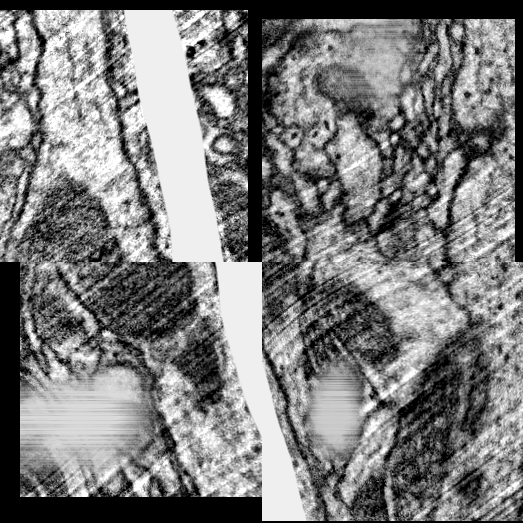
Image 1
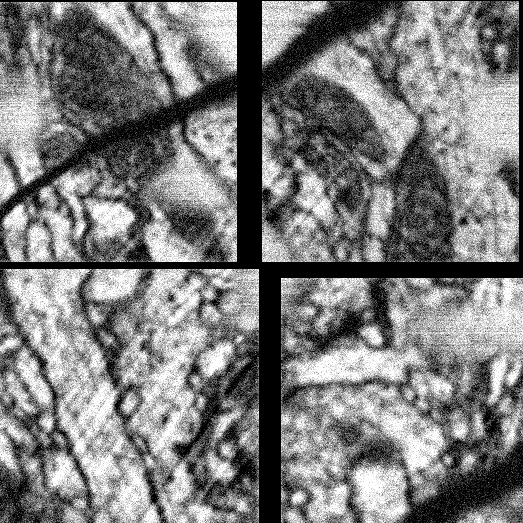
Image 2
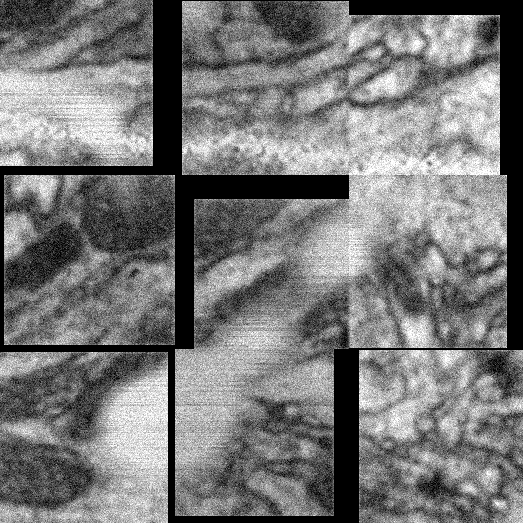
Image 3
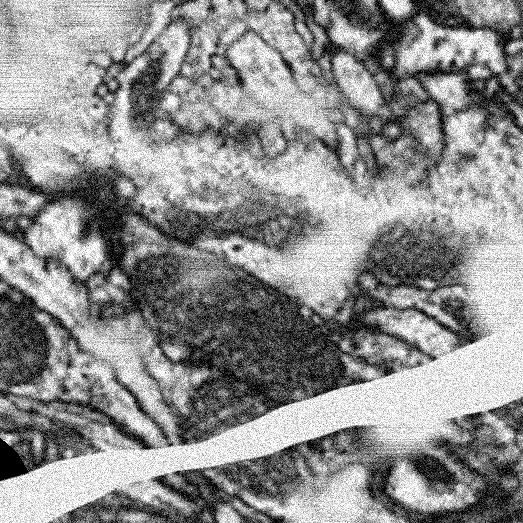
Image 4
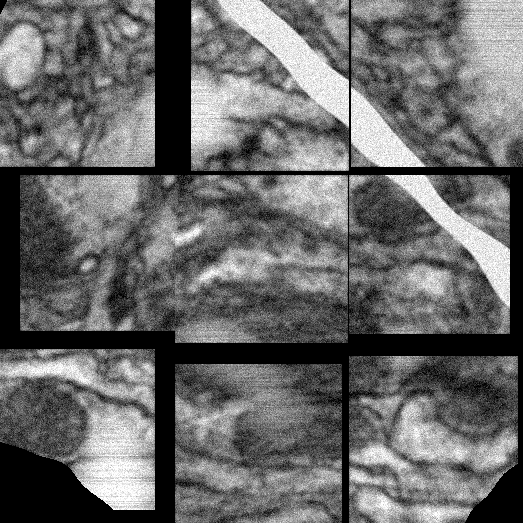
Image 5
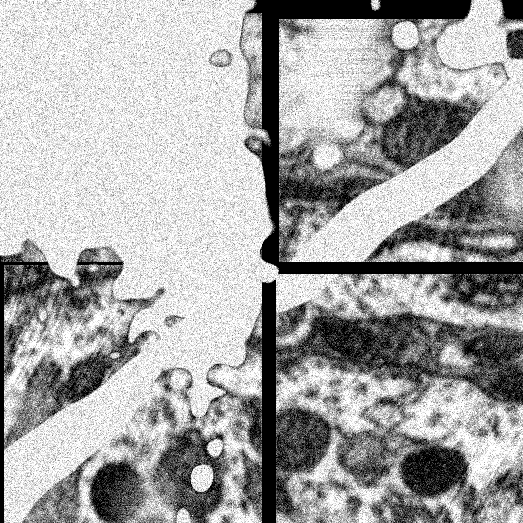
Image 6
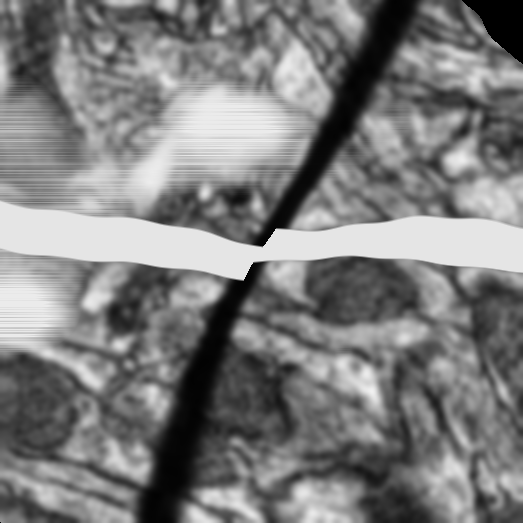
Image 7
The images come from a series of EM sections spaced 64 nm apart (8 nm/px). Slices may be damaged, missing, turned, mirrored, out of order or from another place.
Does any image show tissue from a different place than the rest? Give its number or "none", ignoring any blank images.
6

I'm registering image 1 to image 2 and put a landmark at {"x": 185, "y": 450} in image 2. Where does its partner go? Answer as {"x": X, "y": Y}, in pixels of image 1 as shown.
{"x": 208, "y": 76}

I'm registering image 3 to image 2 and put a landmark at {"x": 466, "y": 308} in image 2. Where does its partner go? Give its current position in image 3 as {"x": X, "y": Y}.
{"x": 515, "y": 471}

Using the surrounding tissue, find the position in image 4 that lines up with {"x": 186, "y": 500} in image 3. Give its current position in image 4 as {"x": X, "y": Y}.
{"x": 446, "y": 113}

